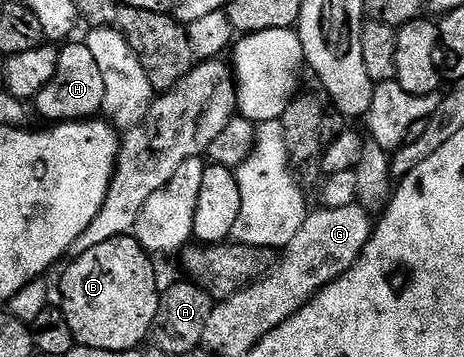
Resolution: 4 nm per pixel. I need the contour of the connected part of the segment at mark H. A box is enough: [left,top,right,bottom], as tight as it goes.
[32,41,104,124]

